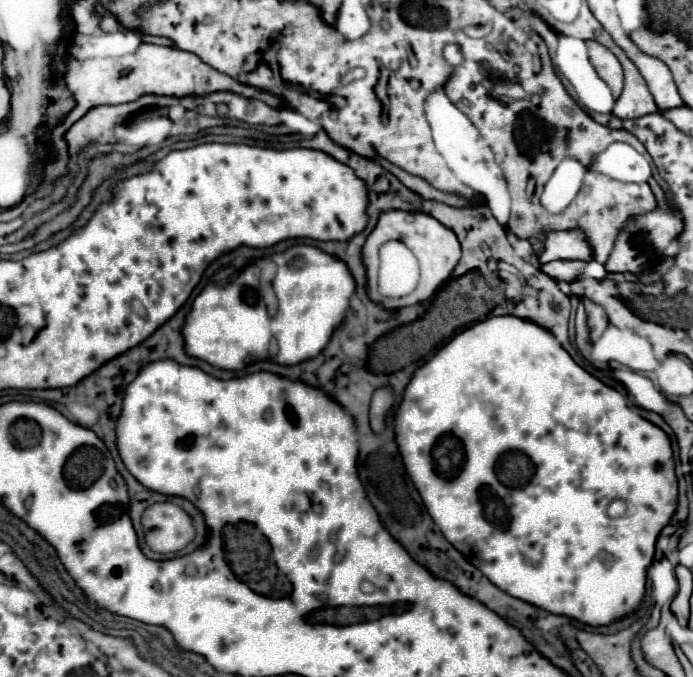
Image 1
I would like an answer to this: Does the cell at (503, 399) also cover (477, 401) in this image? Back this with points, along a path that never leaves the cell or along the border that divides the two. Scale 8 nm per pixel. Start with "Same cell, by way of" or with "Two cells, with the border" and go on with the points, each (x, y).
Same cell, by way of (490, 395)

